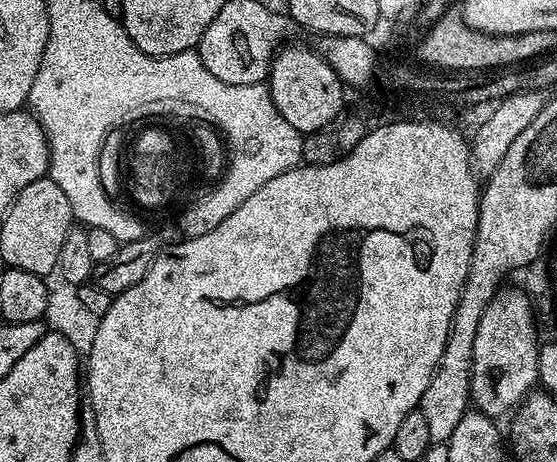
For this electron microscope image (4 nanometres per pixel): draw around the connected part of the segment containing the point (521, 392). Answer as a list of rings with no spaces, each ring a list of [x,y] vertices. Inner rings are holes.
[[[502,290],[490,301],[479,321],[479,333],[475,333],[473,376],[469,394],[476,410],[490,417],[508,416],[534,390],[538,382],[537,330],[539,327],[535,322],[531,300],[523,290]]]

